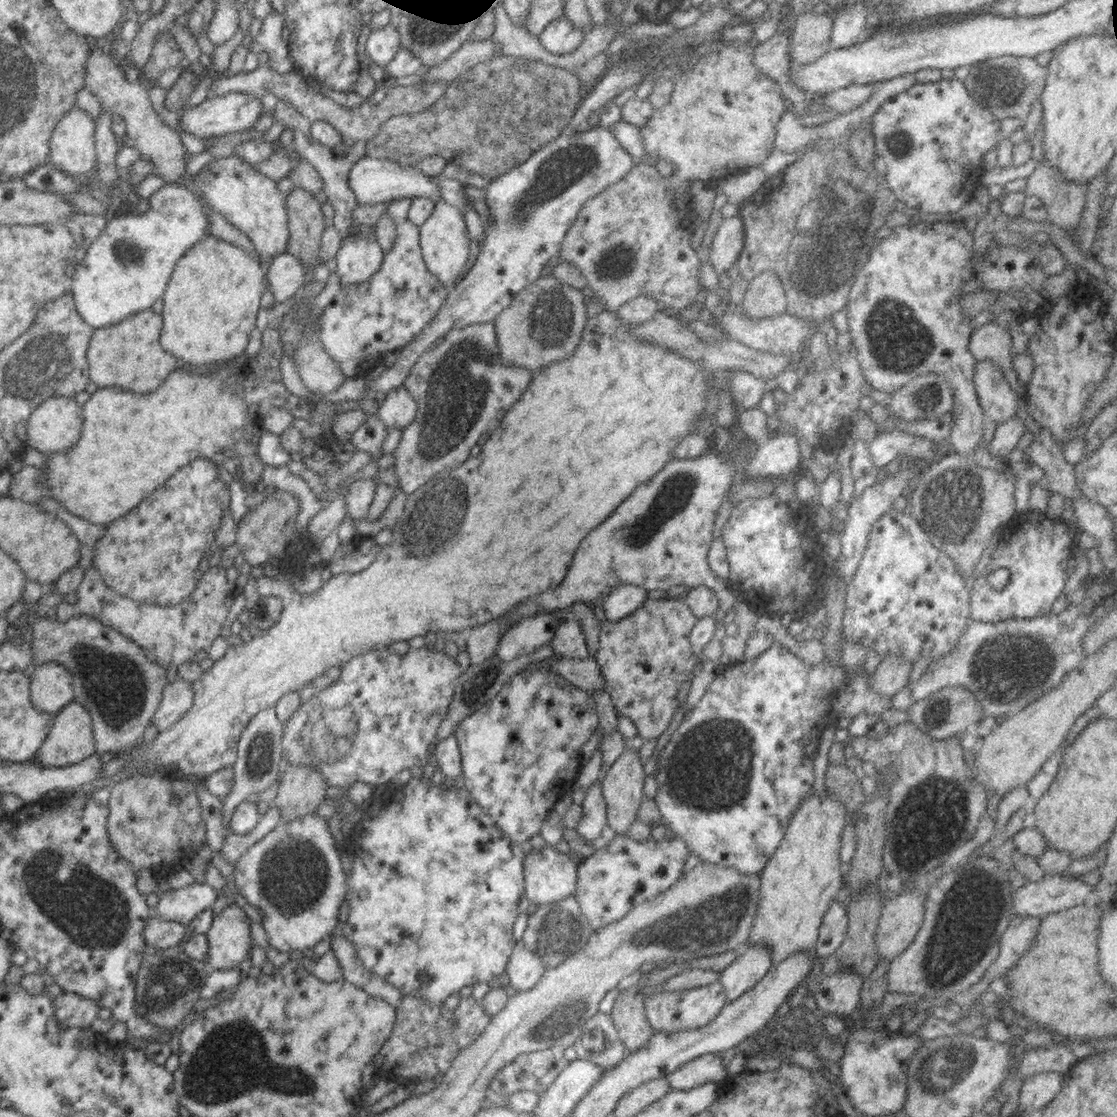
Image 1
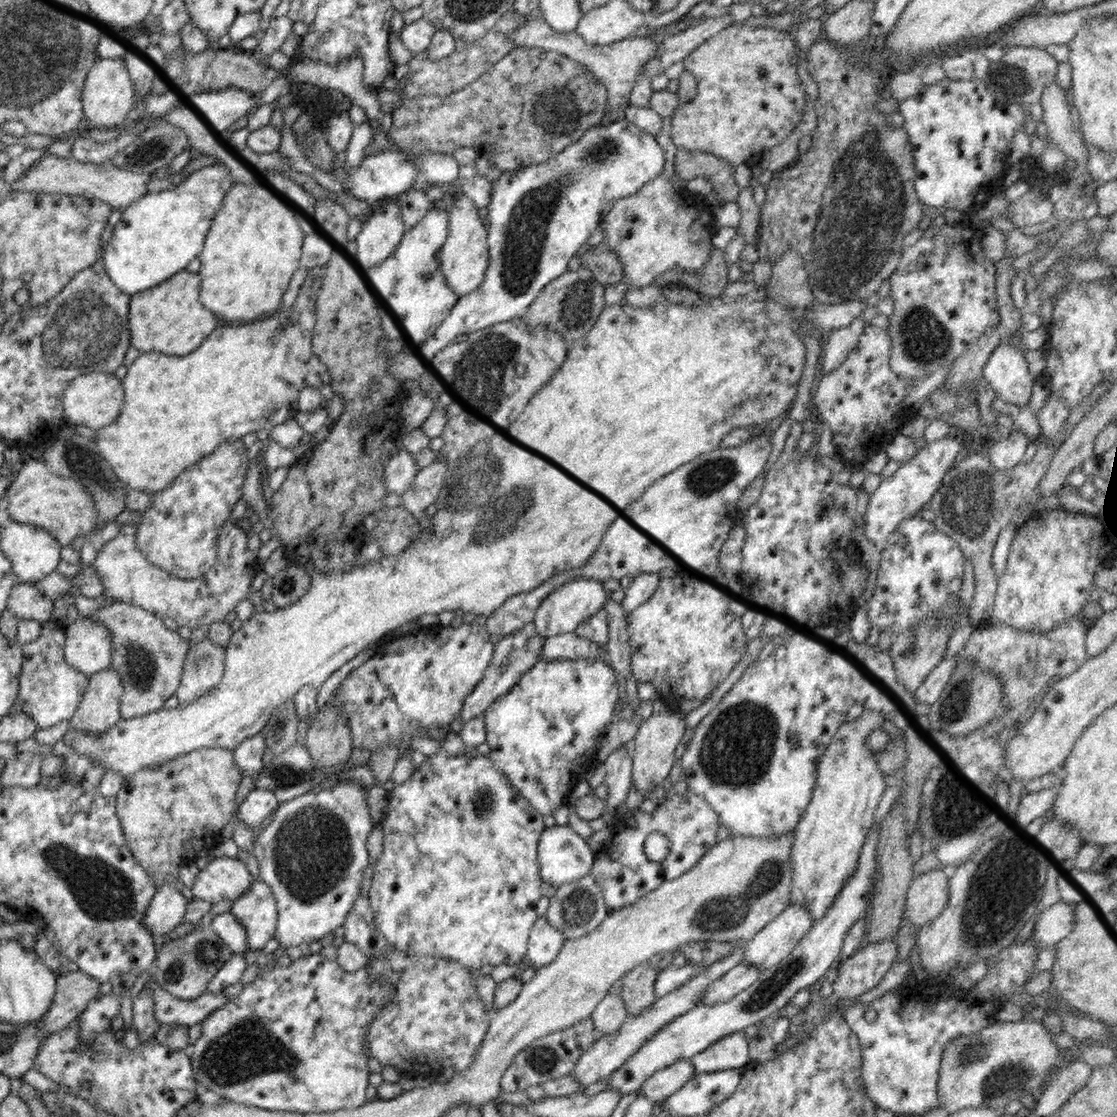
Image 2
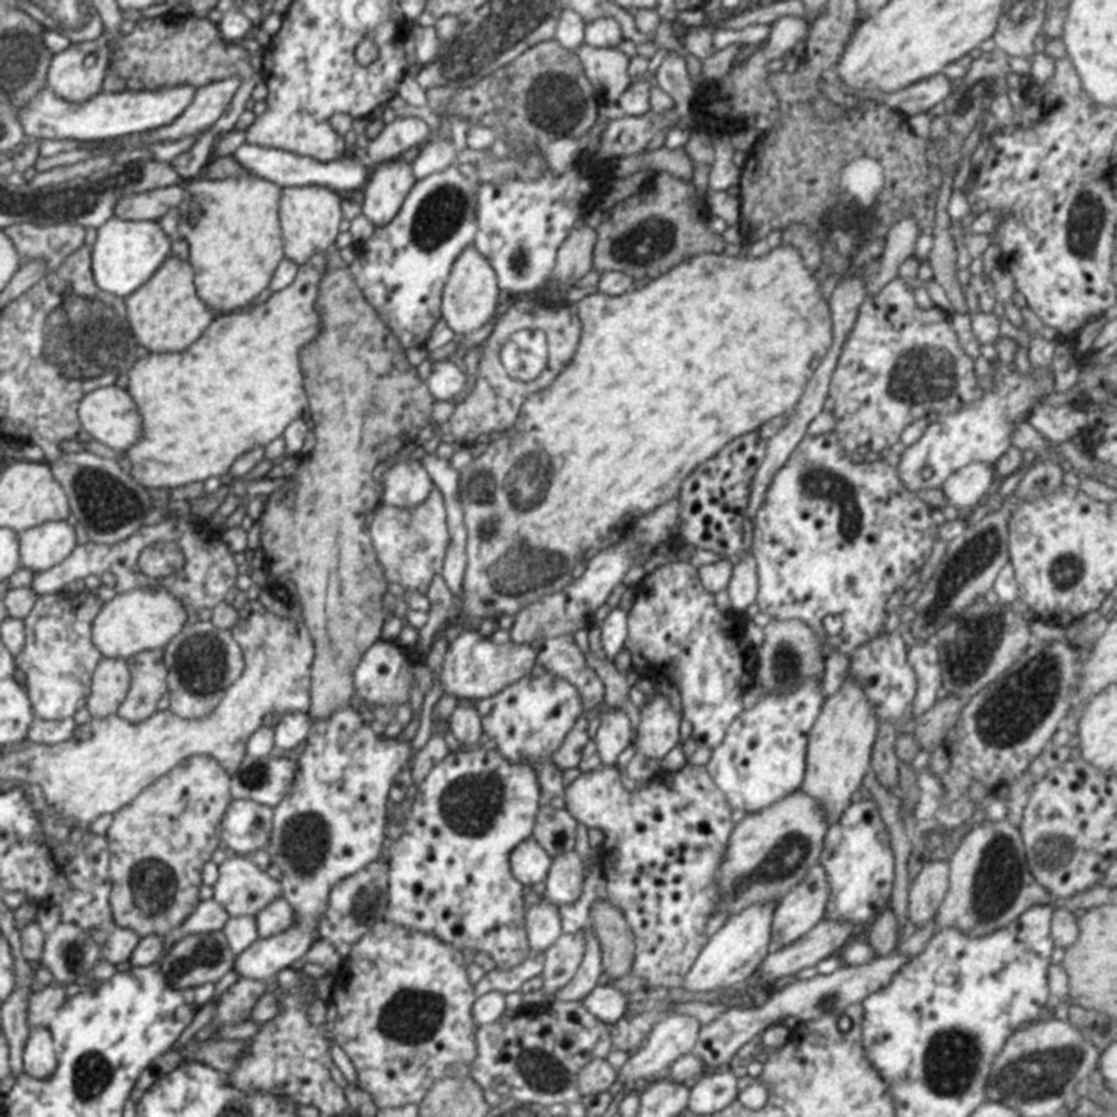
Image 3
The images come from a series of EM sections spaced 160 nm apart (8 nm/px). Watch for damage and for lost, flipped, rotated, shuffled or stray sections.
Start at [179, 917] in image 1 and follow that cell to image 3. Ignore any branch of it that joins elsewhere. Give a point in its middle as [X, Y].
[243, 889]

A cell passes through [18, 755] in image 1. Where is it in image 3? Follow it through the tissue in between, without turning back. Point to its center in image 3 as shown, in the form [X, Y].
[59, 658]

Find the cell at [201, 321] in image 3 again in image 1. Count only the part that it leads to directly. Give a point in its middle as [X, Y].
[126, 355]

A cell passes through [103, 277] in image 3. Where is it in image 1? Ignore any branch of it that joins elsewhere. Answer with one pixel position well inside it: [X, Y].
[128, 268]

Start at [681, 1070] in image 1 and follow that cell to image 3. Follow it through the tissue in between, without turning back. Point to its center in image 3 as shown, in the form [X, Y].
[717, 1043]

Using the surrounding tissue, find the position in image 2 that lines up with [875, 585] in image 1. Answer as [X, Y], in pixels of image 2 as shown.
[892, 587]

